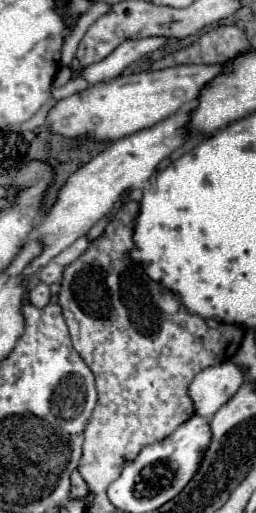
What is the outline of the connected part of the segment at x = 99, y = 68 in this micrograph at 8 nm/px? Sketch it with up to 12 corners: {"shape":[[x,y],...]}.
{"shape":[[163,36],[127,40],[81,76],[89,84],[117,78],[131,62],[161,48]]}

